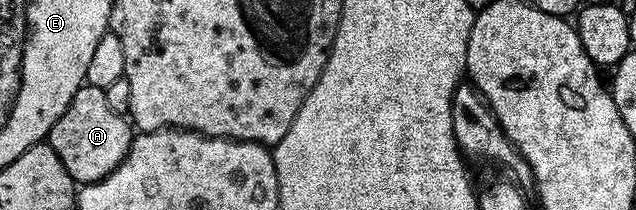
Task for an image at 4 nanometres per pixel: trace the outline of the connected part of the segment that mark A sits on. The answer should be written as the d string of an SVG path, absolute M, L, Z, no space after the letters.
M84 83L73 94L69 106L51 127L49 143L52 150L61 158L65 170L74 178L76 185L92 184L117 170L129 154L133 139L133 128L124 113L109 107L109 98L104 89Z

